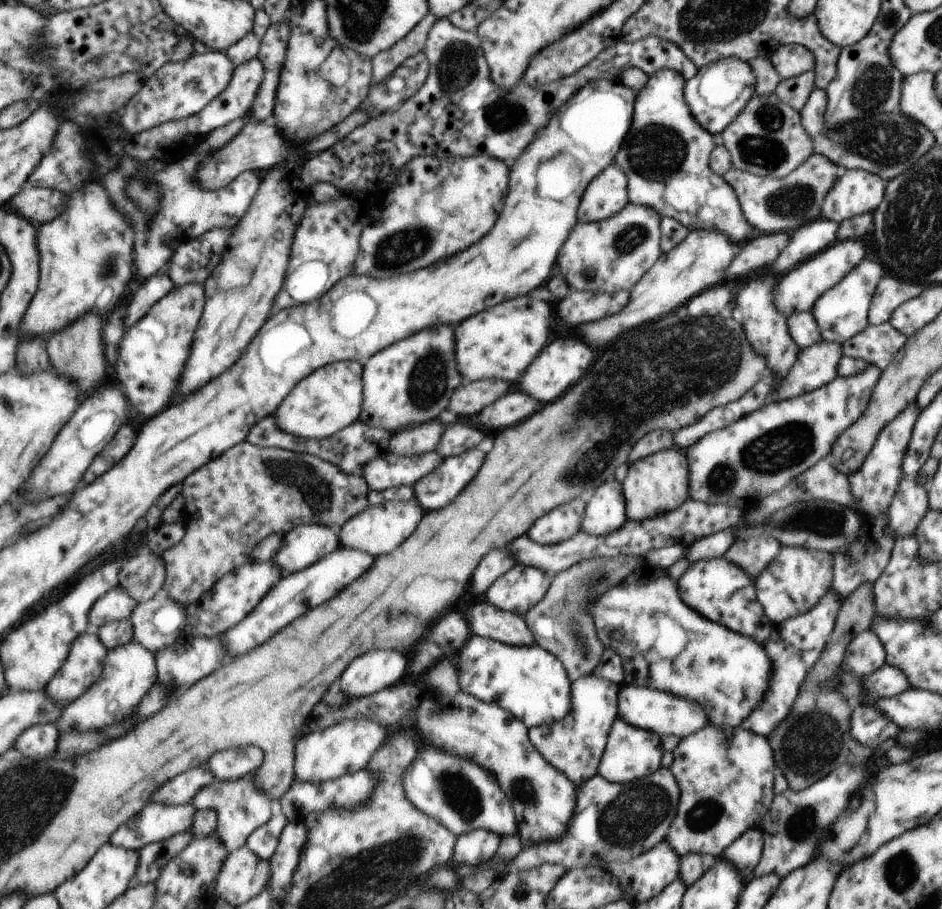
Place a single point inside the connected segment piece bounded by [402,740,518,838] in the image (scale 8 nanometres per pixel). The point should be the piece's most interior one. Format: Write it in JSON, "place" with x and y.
{"place":[460,795]}

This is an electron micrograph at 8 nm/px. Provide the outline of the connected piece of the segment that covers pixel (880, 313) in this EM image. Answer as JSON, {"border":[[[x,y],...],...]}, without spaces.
{"border":[[[883,276],[874,292],[872,302],[867,310],[867,325],[887,323],[899,304],[919,296],[922,291],[919,285]]]}

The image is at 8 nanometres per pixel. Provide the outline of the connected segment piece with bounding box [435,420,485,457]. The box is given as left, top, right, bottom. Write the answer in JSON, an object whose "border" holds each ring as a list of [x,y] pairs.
{"border":[[[461,420],[461,424],[451,424],[447,426],[447,432],[442,432],[435,452],[442,457],[457,456],[475,448],[483,438],[485,436],[477,428],[471,428]]]}

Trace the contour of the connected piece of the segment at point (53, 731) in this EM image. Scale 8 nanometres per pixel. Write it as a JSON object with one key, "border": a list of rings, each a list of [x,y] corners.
{"border":[[[55,723],[36,724],[28,728],[15,744],[23,756],[45,760],[57,753],[61,730]]]}

